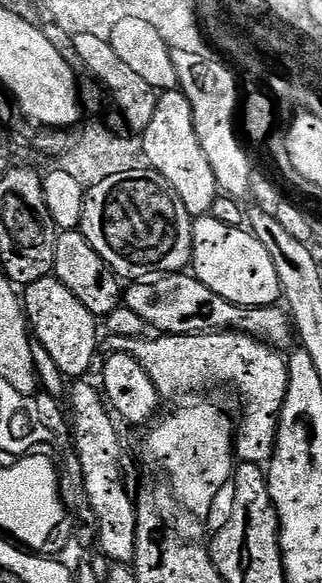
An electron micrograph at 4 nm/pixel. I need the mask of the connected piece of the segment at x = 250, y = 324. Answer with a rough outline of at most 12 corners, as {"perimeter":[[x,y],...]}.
{"perimeter":[[186,270],[150,272],[124,292],[162,334],[233,330],[279,350],[291,314],[241,308]]}

